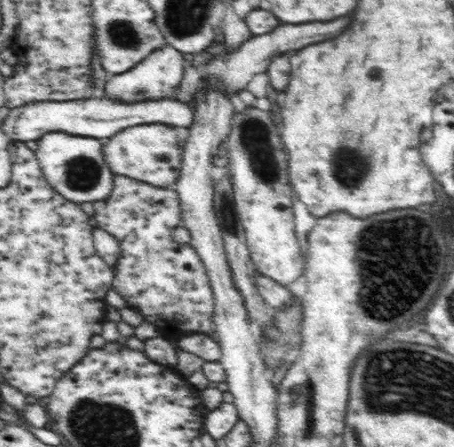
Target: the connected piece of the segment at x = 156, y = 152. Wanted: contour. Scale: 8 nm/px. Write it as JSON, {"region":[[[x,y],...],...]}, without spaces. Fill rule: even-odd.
{"region":[[[165,124],[134,126],[101,140],[104,161],[114,175],[122,175],[154,186],[174,188],[182,166],[183,145],[178,141],[176,128]]]}

